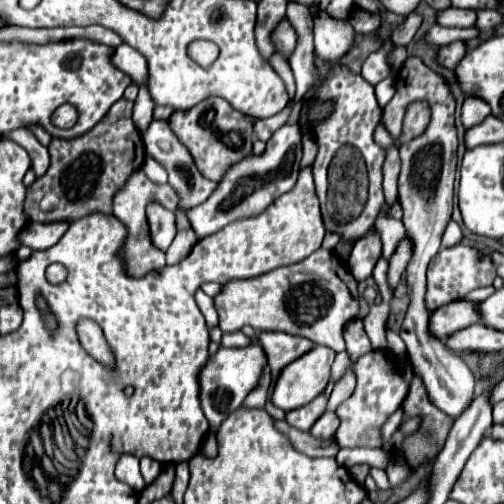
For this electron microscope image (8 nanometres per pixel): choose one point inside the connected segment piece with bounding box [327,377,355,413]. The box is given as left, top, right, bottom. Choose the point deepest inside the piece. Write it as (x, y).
(344, 388)

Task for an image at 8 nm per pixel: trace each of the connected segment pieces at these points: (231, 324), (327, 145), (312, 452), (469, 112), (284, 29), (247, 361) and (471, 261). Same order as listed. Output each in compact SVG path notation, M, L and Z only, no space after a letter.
M319 249L301 263L279 267L255 279L227 283L215 297L215 307L219 313L219 329L223 333L251 325L255 331L285 331L301 335L339 353L345 351L343 327L359 313L359 293L357 281L335 251Z
M335 65L331 77L321 81L317 97L333 97L337 101L335 113L315 127L319 153L313 163L313 181L321 201L323 223L327 231L339 233L343 239L361 237L373 227L375 217L385 203L381 187L385 151L373 141L381 107L377 105L373 85L369 85L361 75L355 75L339 65Z
M275 419L273 423L281 433L285 433L289 437L291 445L297 451L301 451L309 457L335 457L335 453L339 451L339 445L337 445L335 437L333 439L315 439L305 431L299 431L299 429L293 429L293 427L285 425L285 421Z
M467 97L463 103L461 121L463 121L465 129L469 129L469 127L481 123L489 113L491 113L491 109L485 101L481 101L481 97Z
M283 17L283 21L279 21L277 29L273 31L273 45L277 45L277 51L289 61L291 53L297 47L297 41L299 41L299 37L297 37L295 27L291 25L291 21L287 17Z
M249 345L243 349L221 347L213 357L209 357L207 365L201 371L201 407L213 431L217 431L225 417L229 417L229 413L241 407L245 397L257 387L265 365L267 359L261 345Z
M455 245L455 247L441 249L437 253L437 257L433 257L433 261L429 263L429 269L427 269L427 295L425 295L427 309L435 311L445 303L465 297L467 293L471 293L473 289L477 289L481 285L491 285L495 275L497 273L495 273L491 259L475 247Z

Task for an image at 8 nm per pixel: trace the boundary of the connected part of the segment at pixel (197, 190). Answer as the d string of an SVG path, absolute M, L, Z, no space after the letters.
M155 119L155 121L149 125L149 129L147 129L147 133L143 135L143 139L145 139L145 149L147 149L147 153L149 153L151 157L155 157L159 163L165 165L165 169L167 169L167 173L169 173L169 185L175 187L177 193L179 193L179 197L181 197L181 203L179 203L175 215L177 215L177 229L185 229L185 227L189 227L189 221L187 221L187 217L183 215L183 211L189 209L189 207L195 207L195 205L203 203L203 201L217 189L217 183L201 177L201 173L199 173L199 171L195 169L195 165L193 165L193 159L191 159L189 151L177 141L177 137L173 135L173 131L171 131L171 127L169 127L167 121Z

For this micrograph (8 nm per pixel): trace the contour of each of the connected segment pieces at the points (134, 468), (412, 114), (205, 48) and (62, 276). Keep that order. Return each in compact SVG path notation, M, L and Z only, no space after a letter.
M121 455L119 461L117 461L117 467L115 467L115 477L123 483L127 483L131 489L135 489L137 493L141 489L145 489L145 481L141 477L141 471L139 471L139 459L135 455Z
M415 101L405 115L405 125L403 125L403 135L399 137L401 143L417 137L421 131L425 131L429 123L429 107L425 101Z
M193 41L189 45L189 57L193 57L193 61L215 61L217 45L213 45L209 41Z
M51 264L46 270L46 278L50 283L61 283L65 281L66 277L67 271L60 264Z

